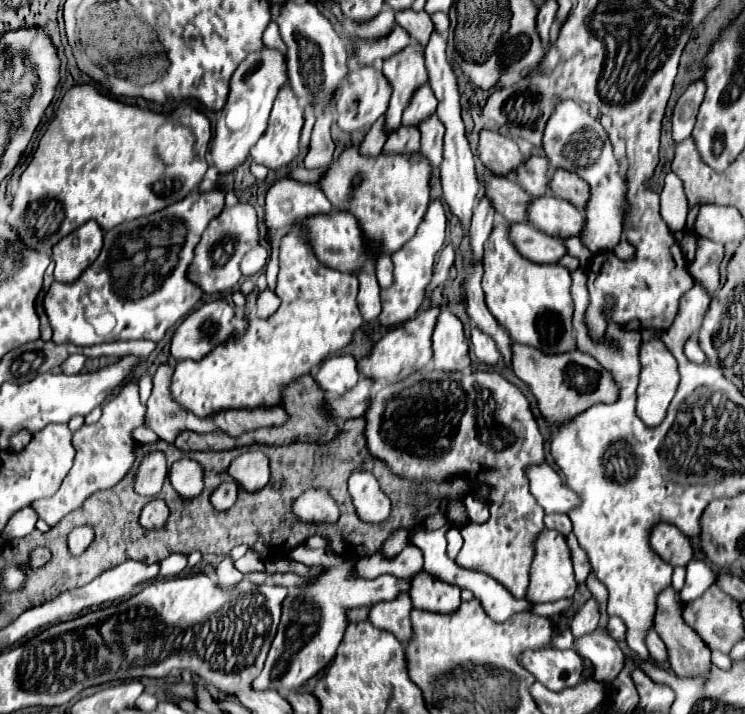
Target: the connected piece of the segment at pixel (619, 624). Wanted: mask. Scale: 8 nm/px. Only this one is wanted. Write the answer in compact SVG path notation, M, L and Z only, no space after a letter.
M611 617L609 619L609 631L611 631L613 639L617 639L617 641L625 639L625 623L619 617Z

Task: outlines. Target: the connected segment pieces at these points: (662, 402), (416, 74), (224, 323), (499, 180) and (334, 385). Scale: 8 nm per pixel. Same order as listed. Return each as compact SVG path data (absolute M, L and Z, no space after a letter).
M659 337L641 345L639 361L641 361L641 377L639 377L639 389L637 389L637 415L649 427L657 427L665 419L667 407L669 407L669 403L677 391L677 385L679 385L677 361Z
M407 47L385 59L383 73L393 87L385 125L385 131L389 133L391 129L401 125L401 113L407 107L413 91L429 79L423 59L423 47Z
M219 299L193 309L173 331L169 343L171 355L175 359L199 361L233 333L231 317L233 307Z
M493 177L491 179L491 187L487 189L487 193L485 193L491 201L493 201L493 207L495 207L495 211L507 221L507 223L527 223L529 219L527 219L527 207L531 205L531 195L527 195L527 191L523 191L521 189L521 185L519 185L519 189L517 189L517 181L515 179L511 179L511 177Z
M335 355L323 361L317 369L315 379L319 381L321 389L329 395L343 395L359 381L357 359L353 355Z

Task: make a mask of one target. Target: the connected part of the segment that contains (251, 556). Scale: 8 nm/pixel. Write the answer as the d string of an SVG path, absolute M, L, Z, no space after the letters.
M249 549L241 559L235 561L235 567L241 571L241 573L249 573L249 571L265 571L265 565L263 561L257 559L257 553L253 549Z

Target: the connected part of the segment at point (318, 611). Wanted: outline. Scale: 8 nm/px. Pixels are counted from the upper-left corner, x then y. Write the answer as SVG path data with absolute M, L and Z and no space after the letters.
M299 545L297 549L293 549L293 559L305 565L325 565L327 571L319 575L311 585L299 589L299 595L285 599L275 641L269 649L261 675L255 677L251 685L253 689L299 689L307 679L311 679L327 663L333 661L347 627L347 609L391 601L395 599L395 595L399 595L399 591L409 593L411 589L413 577L401 579L395 575L381 575L377 579L355 579L355 561L343 559L329 549L307 549L305 545Z

